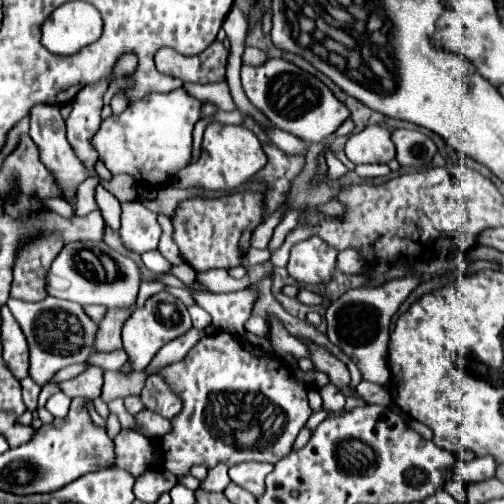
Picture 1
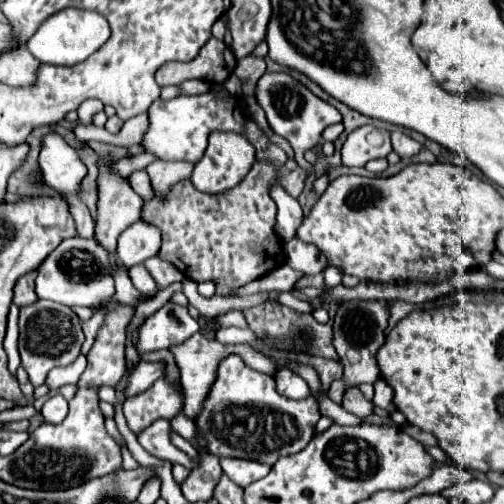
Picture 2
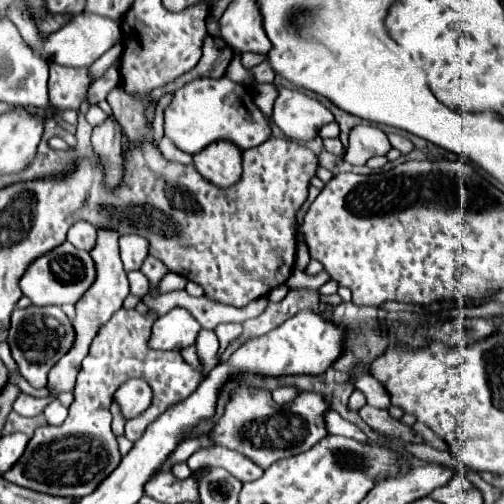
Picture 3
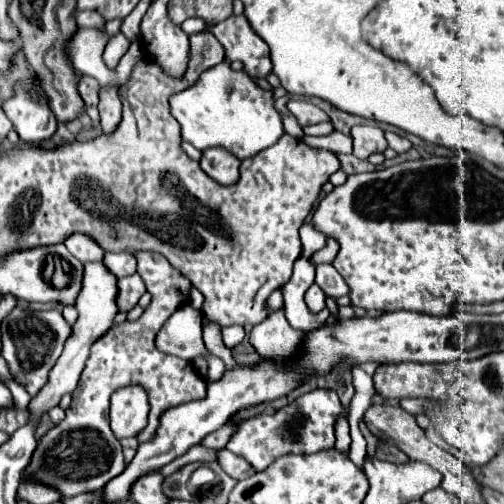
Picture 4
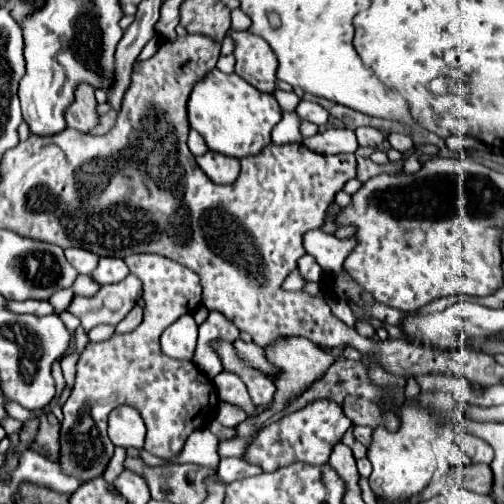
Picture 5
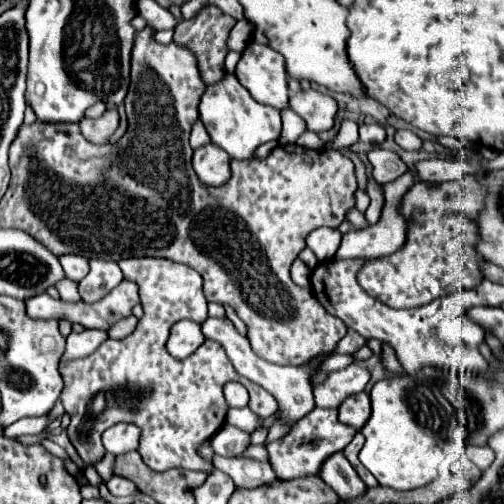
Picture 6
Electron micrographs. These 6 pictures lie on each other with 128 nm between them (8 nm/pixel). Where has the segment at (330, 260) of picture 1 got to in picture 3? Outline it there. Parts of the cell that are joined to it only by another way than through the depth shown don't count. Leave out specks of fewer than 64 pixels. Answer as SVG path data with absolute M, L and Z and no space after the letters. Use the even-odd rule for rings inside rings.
M298 240L298 250L296 250L296 268L298 268L298 270L306 270L308 262L310 262L308 246L306 246L302 240Z

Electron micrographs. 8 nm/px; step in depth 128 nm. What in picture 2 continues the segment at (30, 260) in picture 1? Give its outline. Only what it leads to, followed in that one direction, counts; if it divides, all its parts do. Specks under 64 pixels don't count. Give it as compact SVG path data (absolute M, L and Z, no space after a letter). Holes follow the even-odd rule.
M36 270L22 276L14 288L14 304L16 306L28 306L32 302L36 302L36 292L34 292L34 276L36 276Z

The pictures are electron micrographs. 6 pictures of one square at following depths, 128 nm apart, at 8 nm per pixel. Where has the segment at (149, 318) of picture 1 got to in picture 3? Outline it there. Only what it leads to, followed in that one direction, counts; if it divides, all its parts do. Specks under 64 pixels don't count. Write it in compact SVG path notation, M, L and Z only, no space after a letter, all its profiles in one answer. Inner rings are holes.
M174 308L156 320L150 346L154 350L184 350L194 346L198 332L196 318L184 308Z

